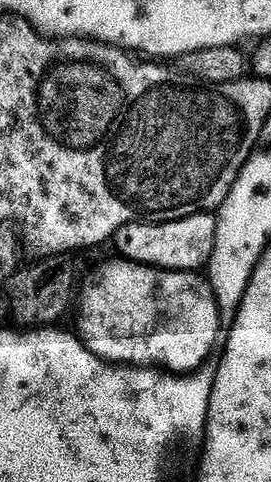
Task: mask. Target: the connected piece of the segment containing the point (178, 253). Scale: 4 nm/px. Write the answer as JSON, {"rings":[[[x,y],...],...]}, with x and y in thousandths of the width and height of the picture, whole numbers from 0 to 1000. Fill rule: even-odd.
{"rings":[[[679,442],[661,450],[620,450],[609,463],[458,465],[421,494],[446,531],[494,546],[539,546],[554,554],[598,554],[624,562],[720,562],[771,552],[782,519],[797,506],[804,454],[782,442]],[[664,452],[668,454],[649,454]]]}

